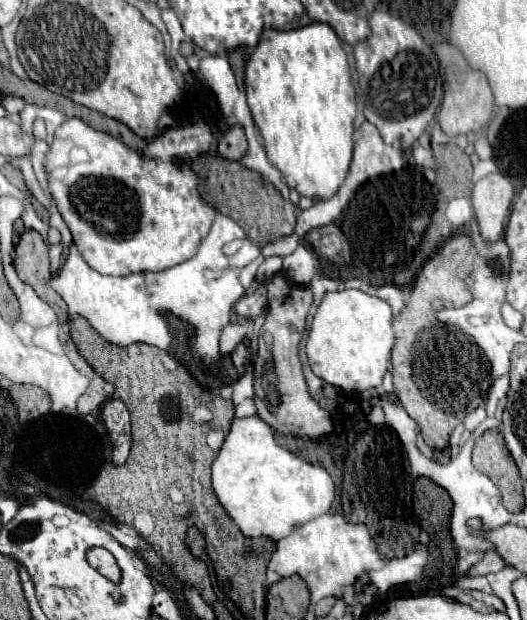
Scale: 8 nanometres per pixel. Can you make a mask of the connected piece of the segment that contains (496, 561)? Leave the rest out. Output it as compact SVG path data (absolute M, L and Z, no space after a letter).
M488 551L486 557L484 557L480 563L476 563L476 565L472 567L470 575L472 575L472 577L488 575L488 573L492 573L492 571L500 571L500 569L504 569L504 567L506 567L506 561L504 561L496 551Z

